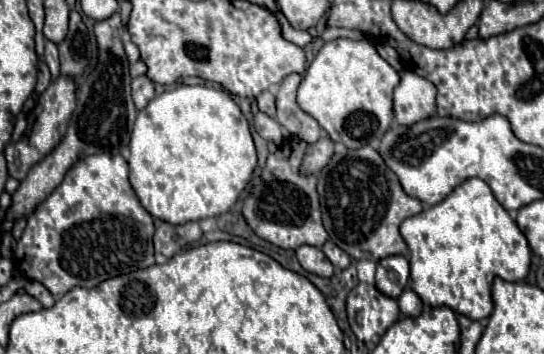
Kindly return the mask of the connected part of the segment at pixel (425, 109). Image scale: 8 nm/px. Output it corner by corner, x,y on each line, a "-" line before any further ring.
400,71
400,83
394,89
394,115
400,125
412,125
436,113
436,87
414,71

